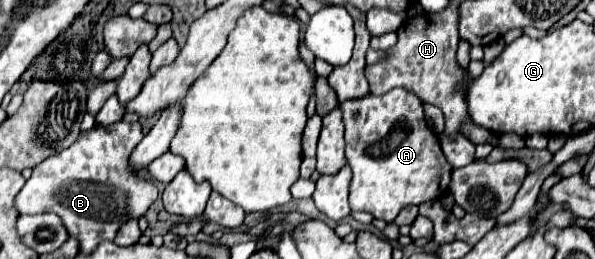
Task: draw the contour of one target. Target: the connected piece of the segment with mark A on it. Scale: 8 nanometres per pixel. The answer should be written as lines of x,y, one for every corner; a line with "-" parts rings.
395,88
381,96
365,94
361,100
345,100
339,108
345,122
345,158
353,170
349,192
353,212
371,212
379,220
393,222
405,206
441,198
447,192
453,168
425,122
417,94

